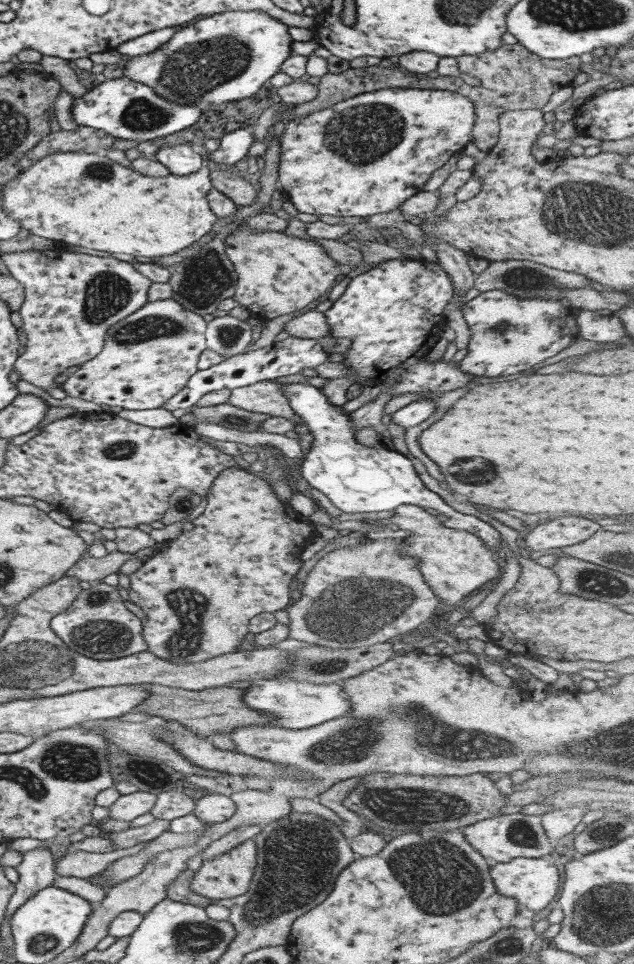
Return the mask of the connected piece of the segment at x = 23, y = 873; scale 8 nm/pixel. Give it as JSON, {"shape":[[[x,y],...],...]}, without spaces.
{"shape":[[[45,844],[22,854],[21,862],[16,866],[18,881],[14,884],[14,892],[9,897],[5,910],[5,919],[10,920],[17,907],[35,892],[52,886],[55,878],[53,858]]]}

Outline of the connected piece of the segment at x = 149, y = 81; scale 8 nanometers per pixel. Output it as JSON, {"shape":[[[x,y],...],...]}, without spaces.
{"shape":[[[256,10],[225,11],[187,25],[175,32],[165,44],[149,54],[129,57],[123,68],[123,76],[145,84],[159,95],[177,104],[221,104],[249,98],[255,94],[265,80],[279,72],[285,58],[291,54],[291,36],[287,33],[288,26],[277,21],[269,14]]]}

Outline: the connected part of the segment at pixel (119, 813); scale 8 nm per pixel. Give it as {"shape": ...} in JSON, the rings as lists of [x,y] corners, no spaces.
{"shape":[[[135,791],[126,795],[119,795],[119,798],[108,807],[107,817],[131,821],[145,812],[150,812],[157,800],[157,795],[145,791]]]}

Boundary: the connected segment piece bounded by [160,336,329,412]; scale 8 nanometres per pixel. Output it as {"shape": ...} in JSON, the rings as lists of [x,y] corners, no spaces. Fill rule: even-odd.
{"shape":[[[289,336],[284,340],[272,342],[268,347],[249,350],[233,356],[224,358],[213,366],[196,370],[185,383],[185,386],[173,394],[171,398],[161,406],[162,410],[169,412],[184,409],[195,405],[196,402],[207,392],[221,389],[239,388],[259,381],[270,381],[279,376],[289,376],[289,374],[311,373],[317,364],[327,362],[327,353],[317,344],[317,339],[297,338]]]}

